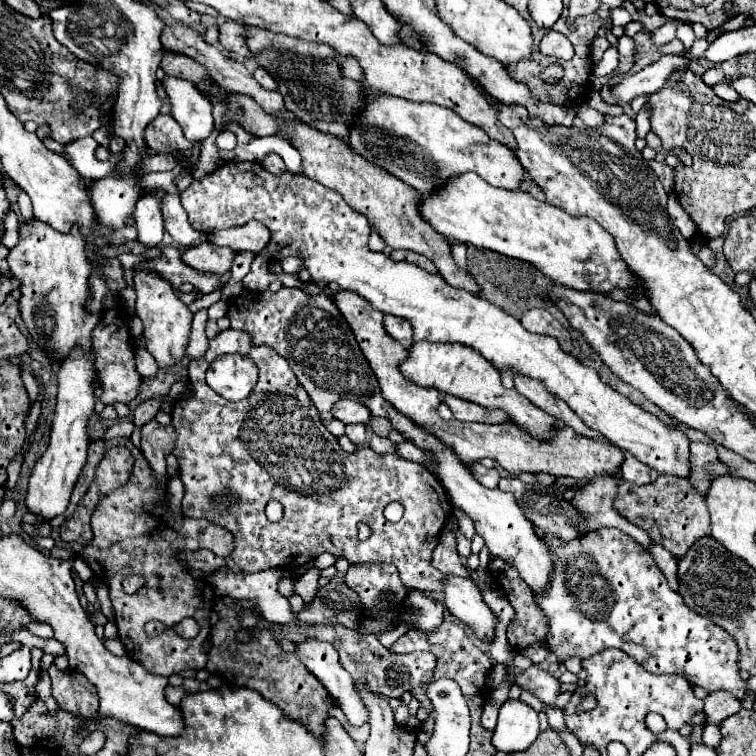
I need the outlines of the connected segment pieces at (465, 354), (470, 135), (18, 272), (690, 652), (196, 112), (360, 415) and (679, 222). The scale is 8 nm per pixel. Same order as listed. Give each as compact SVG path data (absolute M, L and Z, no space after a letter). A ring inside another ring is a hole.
M427 341L413 343L409 351L409 359L401 363L401 371L409 381L417 385L437 387L441 393L449 393L473 401L487 409L503 409L509 415L511 423L523 427L525 433L529 433L539 441L551 439L553 429L557 429L555 417L543 413L543 409L527 401L527 397L523 397L521 393L515 393L515 389L505 389L501 385L499 371L481 353L475 353L475 349L469 349L467 345L439 345Z
M367 95L359 125L353 125L351 129L349 145L355 153L387 169L421 195L435 193L447 179L467 171L475 171L495 187L515 191L525 173L509 147L487 137L483 129L459 119L451 109L431 103L411 103L389 95Z
M33 219L31 223L23 223L19 243L15 249L9 251L7 263L9 263L9 269L13 271L13 277L17 277L21 281L23 295L19 299L19 311L21 311L21 319L23 319L27 331L31 333L33 341L37 343L37 347L53 361L67 359L75 347L89 351L91 349L91 331L101 321L101 315L87 311L87 305L85 305L91 297L89 281L87 281L87 277L91 275L91 263L87 259L85 239L79 233L79 229L73 227L71 233L59 233L37 219Z
M609 527L591 531L569 543L559 541L559 537L543 537L543 533L537 535L551 549L551 555L555 557L555 569L551 571L549 587L543 593L533 591L533 599L547 617L545 643L559 663L567 661L569 657L583 659L599 653L601 649L617 647L639 661L639 665L643 665L651 673L675 673L687 677L691 685L699 685L709 693L723 689L737 699L743 699L747 695L747 681L739 677L739 649L735 641L713 621L691 611L683 603L683 597L669 589L667 579L655 567L653 557L643 551L643 547L635 539L631 539L627 533L621 533L619 529Z
M165 77L163 87L171 103L171 115L181 125L185 137L193 143L207 139L215 129L211 101L185 79Z
M351 399L337 401L331 409L331 415L333 415L333 419L343 421L345 425L351 425L351 423L363 423L365 425L371 419L369 409L365 409L361 403L351 401Z
M673 193L669 195L669 217L671 217L671 221L677 225L677 229L679 229L687 239L691 239L691 237L695 235L697 225L691 221L691 217L685 213L685 209L679 205L679 201L677 201L677 197L675 197Z

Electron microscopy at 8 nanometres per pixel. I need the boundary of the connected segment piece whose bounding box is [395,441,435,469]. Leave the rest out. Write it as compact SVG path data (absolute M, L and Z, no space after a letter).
M403 441L403 443L397 443L395 445L395 453L407 461L417 461L417 463L423 463L425 467L429 469L435 469L435 461L431 459L431 453L425 453L423 449L419 449L415 443L409 443L409 441Z

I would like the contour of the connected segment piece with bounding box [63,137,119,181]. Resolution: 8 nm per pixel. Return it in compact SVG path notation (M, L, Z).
M83 137L77 141L71 141L63 147L63 157L71 161L71 165L91 181L97 181L99 177L109 177L115 173L115 161L119 161L119 153L111 153L107 161L99 161L95 157L97 143L93 137Z

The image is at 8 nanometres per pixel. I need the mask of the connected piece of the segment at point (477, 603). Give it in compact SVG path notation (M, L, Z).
M447 575L445 607L461 623L473 629L477 639L491 643L495 637L495 615L481 599L479 587L471 579Z

